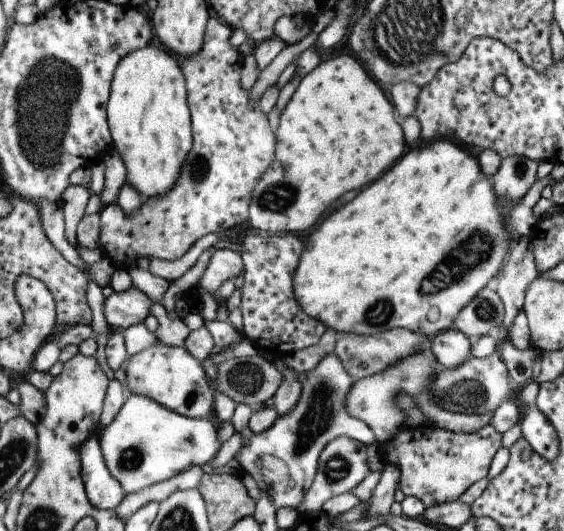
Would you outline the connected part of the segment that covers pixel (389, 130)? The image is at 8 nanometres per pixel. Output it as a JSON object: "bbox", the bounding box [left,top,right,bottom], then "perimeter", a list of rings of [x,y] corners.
{"bbox":[249,54,407,234],"perimeter":[[[345,54],[321,62],[309,76],[305,76],[283,112],[281,126],[277,130],[277,160],[253,190],[249,218],[251,226],[257,230],[283,234],[307,232],[321,218],[323,210],[341,194],[363,188],[385,172],[395,160],[399,160],[407,140],[399,124],[393,120],[395,108],[391,108],[389,102],[391,100],[383,96],[359,62]]]}

